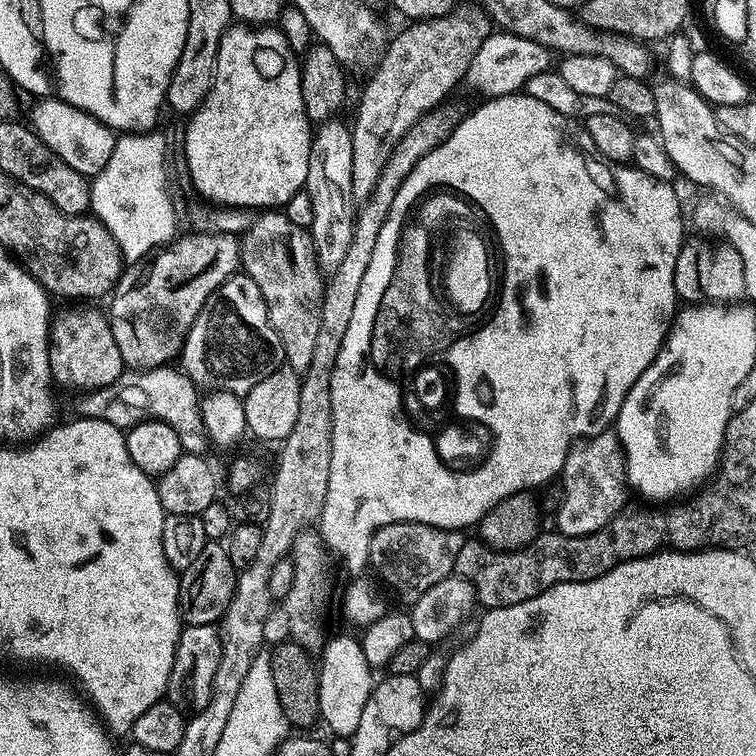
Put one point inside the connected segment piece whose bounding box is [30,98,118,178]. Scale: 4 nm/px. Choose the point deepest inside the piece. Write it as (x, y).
(82, 141)

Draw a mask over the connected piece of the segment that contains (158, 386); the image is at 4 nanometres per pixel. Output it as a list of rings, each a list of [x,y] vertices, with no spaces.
[[[165,366],[163,368],[151,368],[145,372],[135,370],[126,370],[114,382],[110,382],[110,386],[106,386],[102,390],[96,390],[87,394],[81,395],[80,412],[81,417],[90,420],[105,420],[110,422],[110,426],[121,430],[127,430],[134,425],[139,424],[141,420],[161,420],[166,422],[166,426],[170,426],[170,430],[174,430],[174,434],[178,434],[178,442],[181,449],[187,455],[201,456],[205,455],[204,447],[209,447],[210,441],[204,434],[202,426],[202,418],[200,417],[200,397],[192,379],[189,378],[187,372],[176,366]]]

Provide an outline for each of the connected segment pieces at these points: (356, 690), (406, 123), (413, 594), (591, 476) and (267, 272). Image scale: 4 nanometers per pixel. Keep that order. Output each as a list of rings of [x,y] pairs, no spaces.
[[[359,639],[332,640],[325,643],[320,660],[318,658],[318,702],[320,703],[320,720],[329,728],[333,737],[351,737],[361,721],[363,707],[370,698],[374,685],[374,670],[362,654]]]
[[[463,2],[457,3],[455,7],[451,8],[449,12],[446,12],[438,17],[432,17],[429,20],[418,20],[407,25],[409,28],[404,28],[392,41],[387,41],[386,47],[383,49],[384,57],[380,60],[380,65],[372,72],[372,77],[364,84],[364,89],[360,92],[360,105],[356,108],[356,117],[350,120],[350,127],[352,129],[352,153],[354,158],[350,162],[350,190],[352,191],[353,201],[363,202],[367,196],[372,193],[372,187],[376,184],[380,177],[382,166],[386,164],[394,146],[398,144],[401,137],[405,135],[412,128],[414,122],[418,121],[433,108],[442,104],[456,88],[456,83],[463,81],[468,75],[468,67],[470,62],[474,62],[474,54],[478,54],[478,46],[482,46],[482,42],[486,42],[486,38],[493,31],[494,25],[491,20],[488,19],[488,13],[480,7],[479,3],[472,2],[472,4],[463,4]]]
[[[398,522],[382,526],[372,535],[368,543],[368,563],[371,571],[385,585],[388,583],[407,602],[415,602],[419,596],[426,594],[426,590],[430,590],[430,586],[438,586],[438,582],[453,575],[458,550],[462,550],[465,539],[465,533],[459,528]]]
[[[605,430],[597,436],[581,438],[568,451],[562,481],[564,497],[556,512],[555,527],[567,536],[585,536],[602,530],[626,506],[630,493],[628,473],[624,466],[624,449],[615,431]]]
[[[264,210],[257,216],[260,217],[239,241],[240,268],[262,290],[270,326],[274,326],[274,334],[282,342],[287,367],[302,374],[310,366],[310,358],[314,358],[326,280],[316,260],[309,229],[294,226],[280,210]]]

